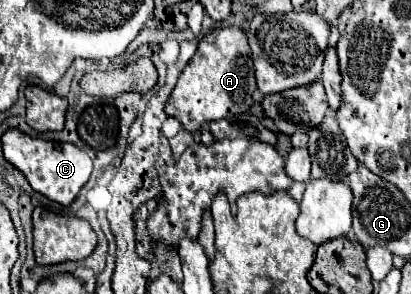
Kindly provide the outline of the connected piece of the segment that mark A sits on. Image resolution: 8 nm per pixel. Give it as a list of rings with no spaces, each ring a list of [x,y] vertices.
[[[238,27],[212,29],[200,39],[196,55],[182,71],[164,111],[168,117],[178,119],[188,133],[194,133],[200,129],[202,123],[228,119],[248,111],[252,105],[254,89],[254,65],[244,31]]]

